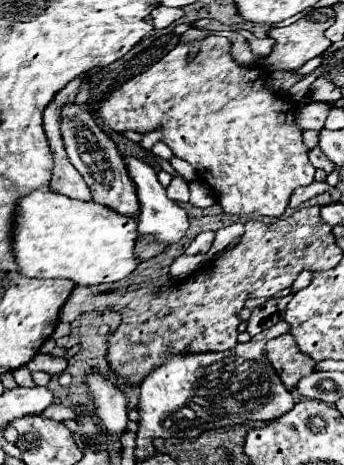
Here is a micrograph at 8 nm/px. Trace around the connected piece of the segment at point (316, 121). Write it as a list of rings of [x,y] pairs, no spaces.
[[[311,102],[307,106],[301,106],[297,112],[297,124],[301,126],[301,130],[323,130],[325,118],[327,118],[327,106],[325,104],[317,104]]]

